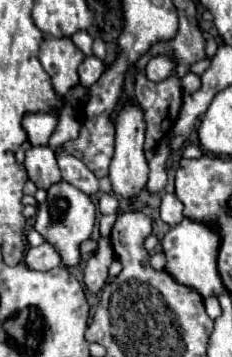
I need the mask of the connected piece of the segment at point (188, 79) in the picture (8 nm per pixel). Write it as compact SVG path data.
M187 73L187 75L183 75L183 79L181 79L181 89L183 89L185 95L187 95L187 93L195 93L199 87L201 87L201 79L199 79L199 75L195 75L195 73Z

